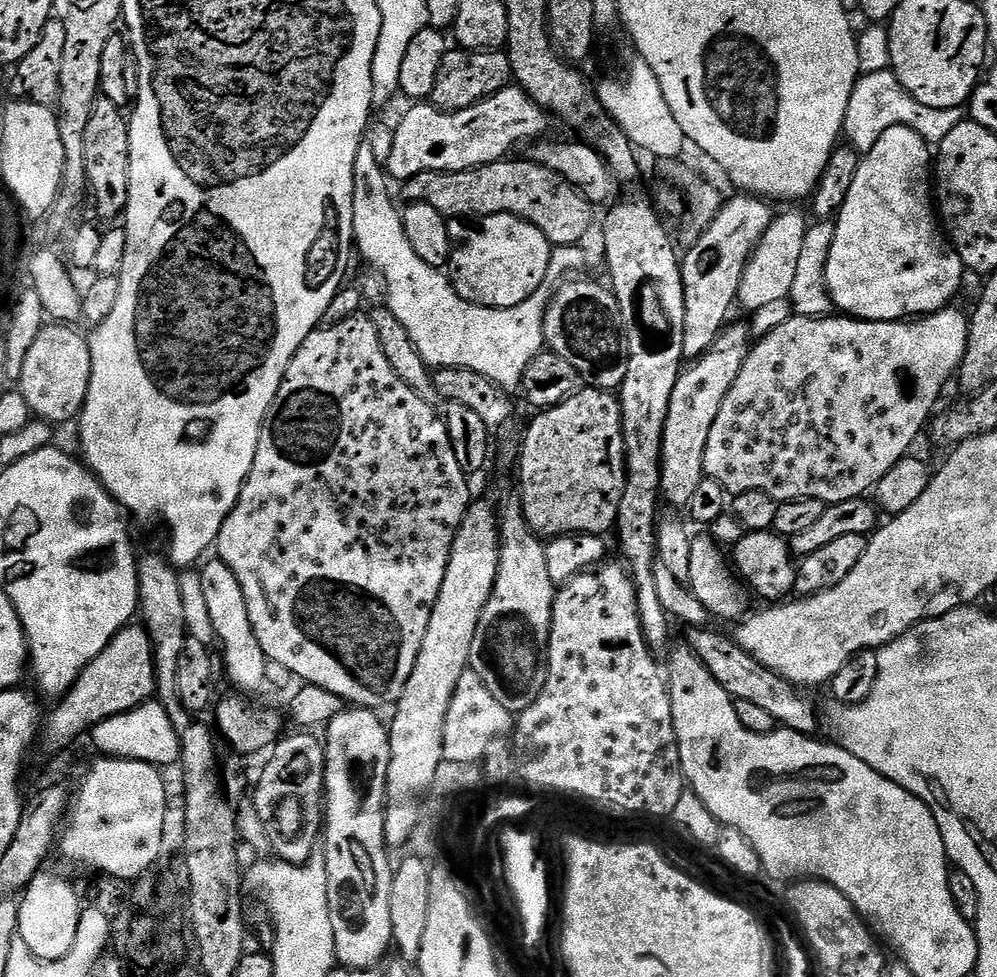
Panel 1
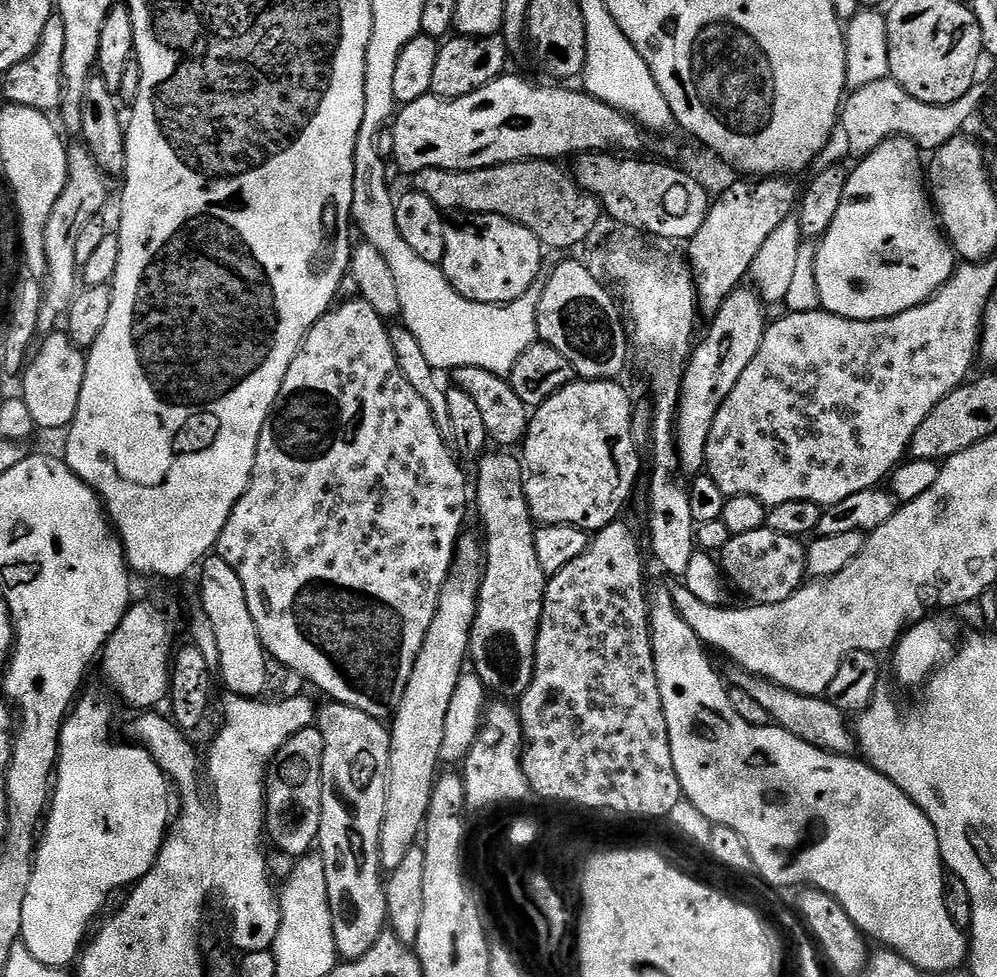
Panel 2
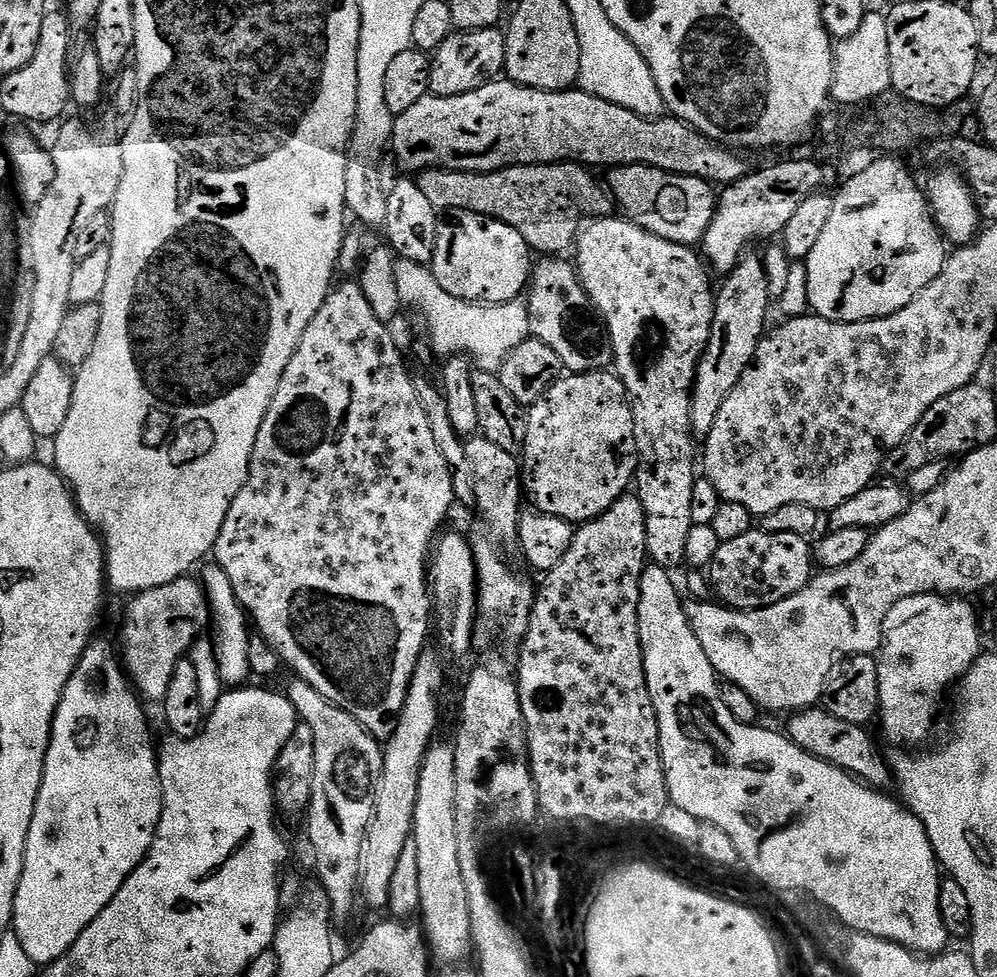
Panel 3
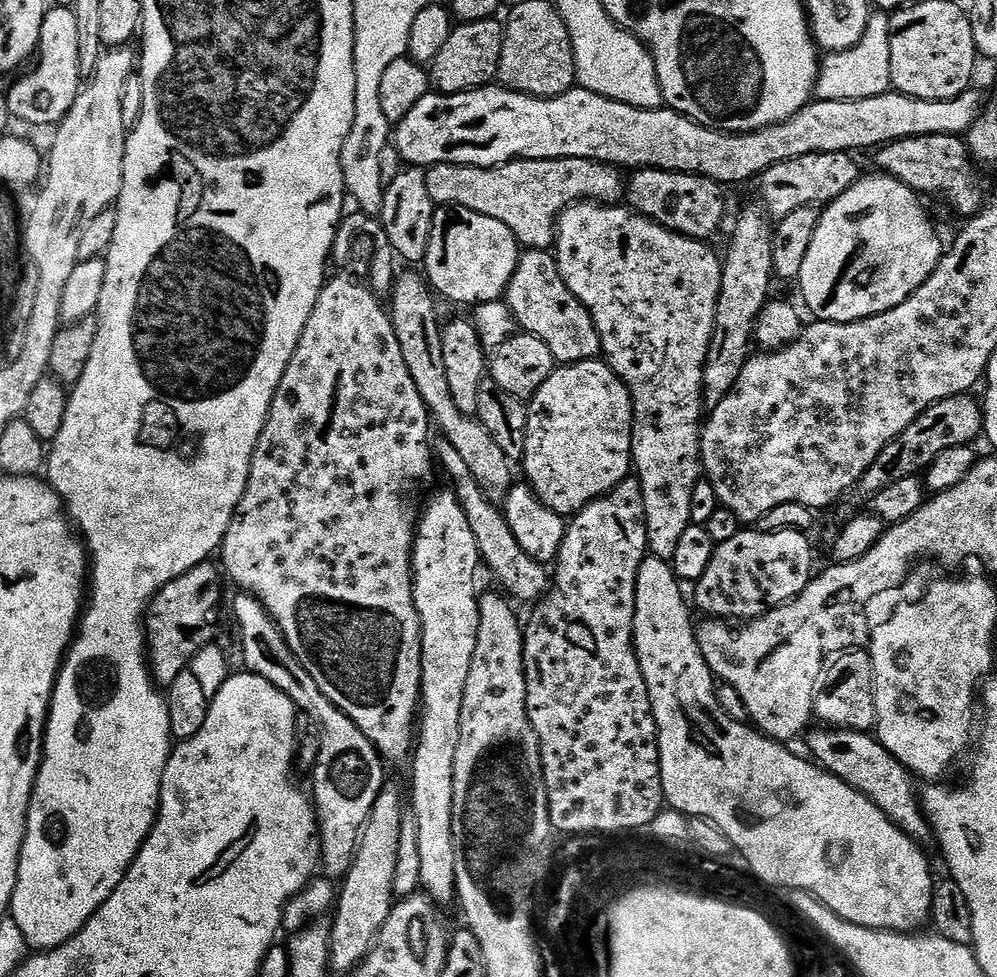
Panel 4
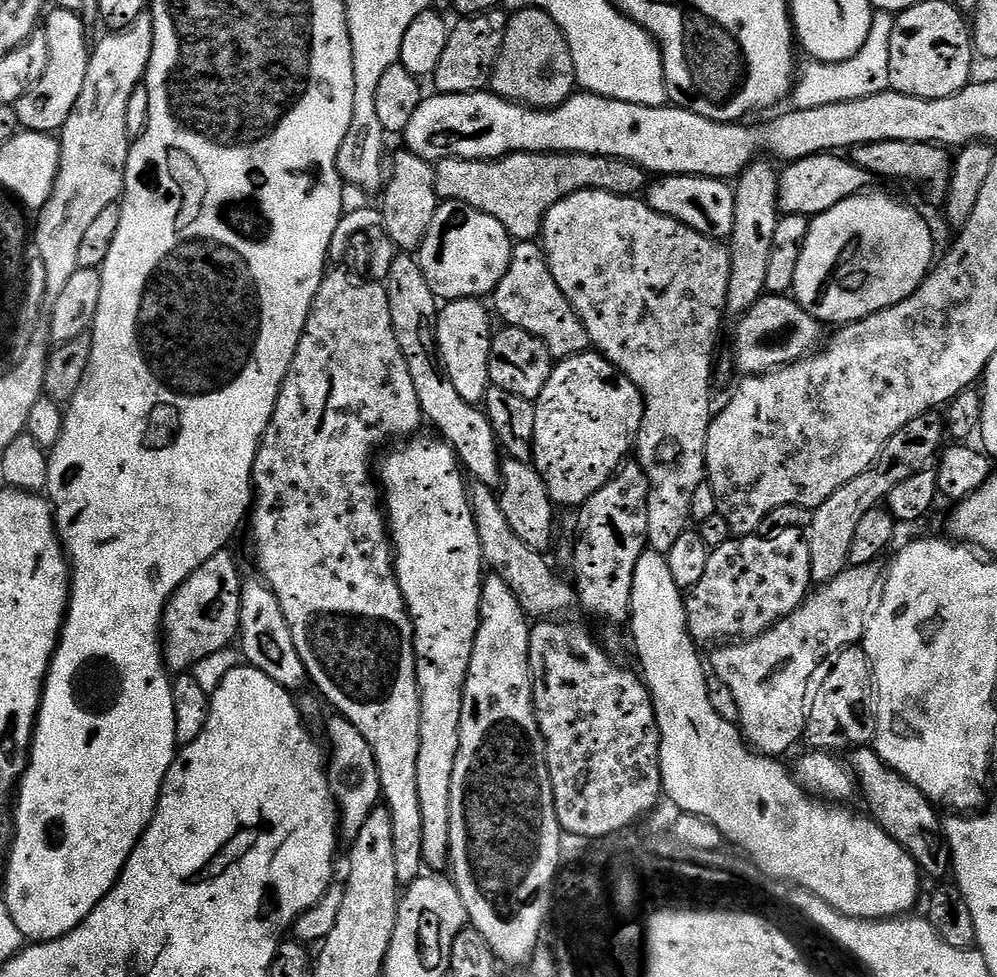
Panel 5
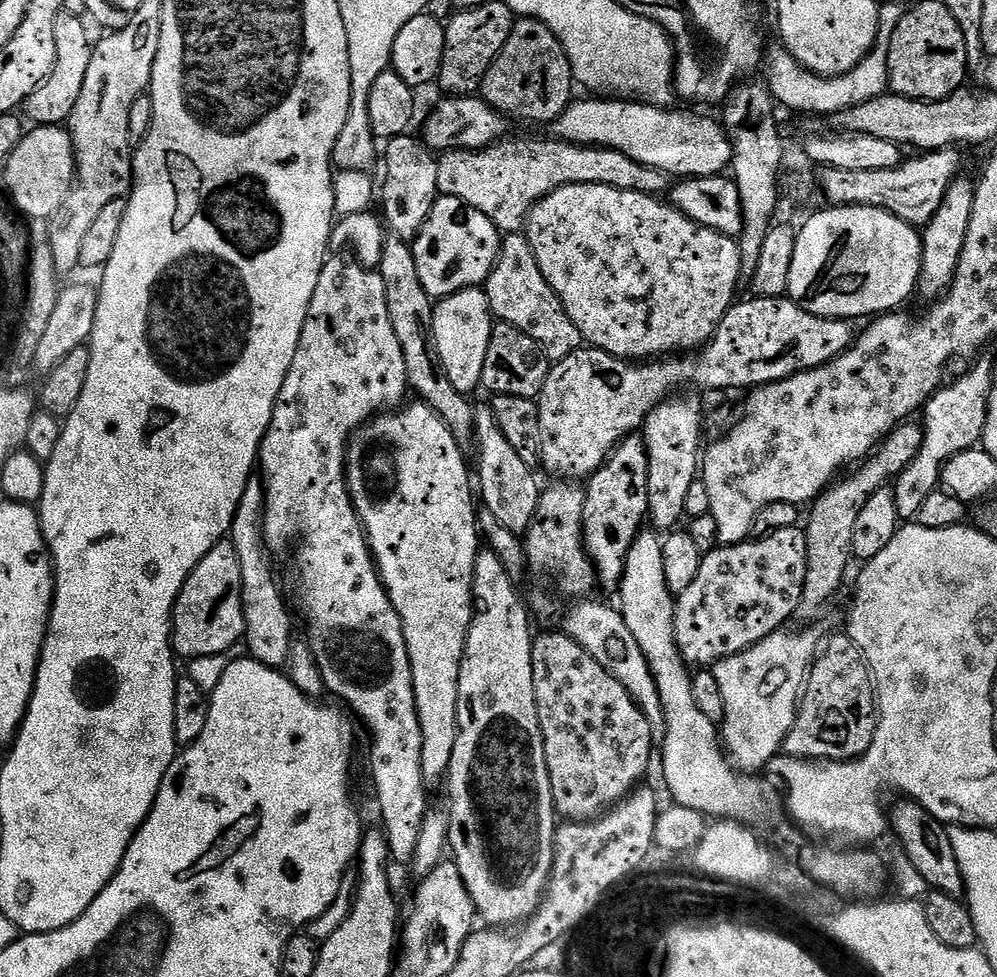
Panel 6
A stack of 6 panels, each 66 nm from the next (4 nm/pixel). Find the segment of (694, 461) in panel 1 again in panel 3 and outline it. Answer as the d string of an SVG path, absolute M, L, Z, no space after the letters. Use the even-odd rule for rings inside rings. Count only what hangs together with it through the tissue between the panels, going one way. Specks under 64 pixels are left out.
M745 254L737 261L732 272L723 277L724 285L719 285L715 293L716 312L712 316L710 338L696 367L696 381L692 383L692 401L690 402L690 422L692 435L703 438L710 434L722 402L730 398L730 390L738 386L738 378L756 353L756 347L766 335L764 319L768 316L768 272L759 255Z

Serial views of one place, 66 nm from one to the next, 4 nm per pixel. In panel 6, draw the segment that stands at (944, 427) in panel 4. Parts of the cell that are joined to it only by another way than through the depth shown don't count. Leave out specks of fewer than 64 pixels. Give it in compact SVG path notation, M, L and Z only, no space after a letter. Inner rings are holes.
M901 422L884 437L882 443L871 456L867 457L846 480L839 479L811 501L806 512L806 582L802 586L802 598L796 607L795 619L804 626L812 626L816 619L828 608L828 603L840 592L848 563L853 563L852 543L854 525L862 506L878 494L878 490L889 487L890 482L906 470L920 453L924 441L924 430L919 423ZM861 467L861 468L860 468ZM860 468L860 469L859 469ZM812 508L812 509L811 509ZM808 520L808 524L807 524Z

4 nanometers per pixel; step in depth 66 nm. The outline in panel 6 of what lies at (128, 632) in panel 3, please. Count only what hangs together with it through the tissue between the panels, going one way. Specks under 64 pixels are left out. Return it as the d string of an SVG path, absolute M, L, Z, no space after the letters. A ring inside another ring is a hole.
M225 538L214 545L210 554L186 578L180 597L172 611L172 646L177 657L185 656L191 662L230 650L230 646L244 639L244 603L242 602L242 566L238 562L238 550L234 550L231 539Z

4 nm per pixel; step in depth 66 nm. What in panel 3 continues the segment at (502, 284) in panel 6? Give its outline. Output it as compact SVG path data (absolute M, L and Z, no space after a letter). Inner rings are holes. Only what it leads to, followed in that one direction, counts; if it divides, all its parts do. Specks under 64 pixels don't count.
M544 258L532 269L526 289L528 331L535 339L546 342L569 373L598 372L612 364L612 343L608 329L592 299L584 293L575 267L564 258Z

